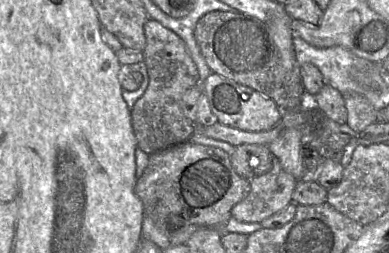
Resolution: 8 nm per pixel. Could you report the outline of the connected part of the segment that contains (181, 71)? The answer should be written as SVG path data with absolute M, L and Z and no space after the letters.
M150 18L144 24L144 33L146 44L142 54L149 82L131 110L131 125L137 148L151 155L189 141L195 123L184 116L181 99L189 88L199 86L200 82L187 46L177 34Z

